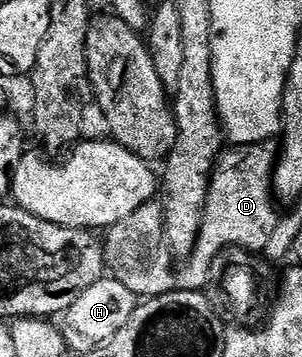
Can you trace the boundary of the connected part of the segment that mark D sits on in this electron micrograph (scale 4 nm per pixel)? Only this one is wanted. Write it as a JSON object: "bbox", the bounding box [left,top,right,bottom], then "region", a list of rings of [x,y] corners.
{"bbox":[101,142,280,298],"region":[[[267,142],[264,144],[235,144],[233,146],[227,147],[218,156],[218,161],[214,163],[214,171],[210,174],[210,189],[206,194],[206,204],[204,211],[204,219],[202,221],[201,231],[198,233],[198,243],[194,247],[194,252],[192,255],[192,262],[198,267],[198,272],[182,272],[177,276],[164,261],[161,260],[162,252],[164,256],[164,241],[162,239],[162,210],[157,203],[149,202],[137,208],[132,214],[128,214],[126,218],[120,218],[120,222],[116,222],[112,227],[105,229],[104,239],[101,241],[102,245],[102,258],[104,261],[104,268],[107,273],[116,281],[124,282],[124,286],[128,286],[128,290],[132,290],[135,297],[138,298],[149,298],[151,296],[162,296],[165,292],[173,292],[175,290],[181,289],[184,292],[196,292],[205,289],[205,284],[209,282],[210,276],[210,263],[217,258],[218,255],[225,253],[227,250],[231,249],[242,249],[245,252],[251,254],[261,254],[264,250],[264,246],[268,246],[268,238],[272,238],[272,230],[276,230],[278,221],[280,219],[280,212],[274,209],[274,204],[276,205],[276,151],[274,152],[275,145],[273,143]]]}

